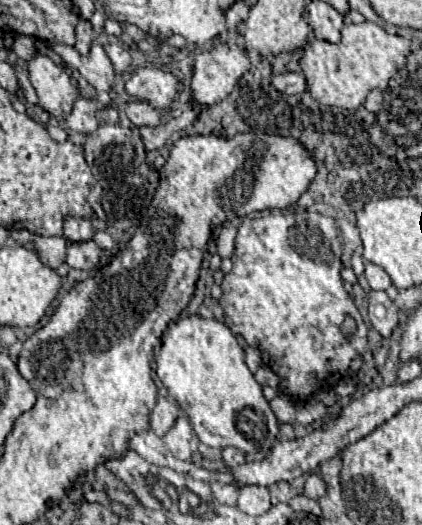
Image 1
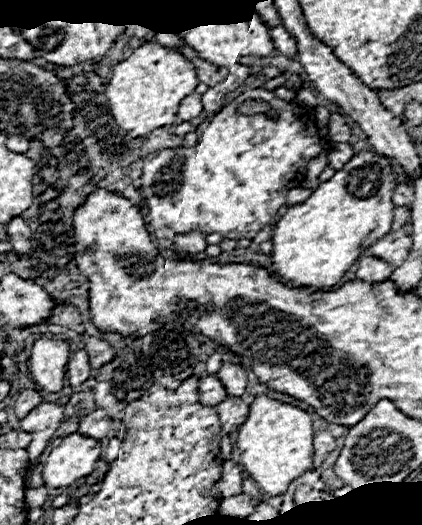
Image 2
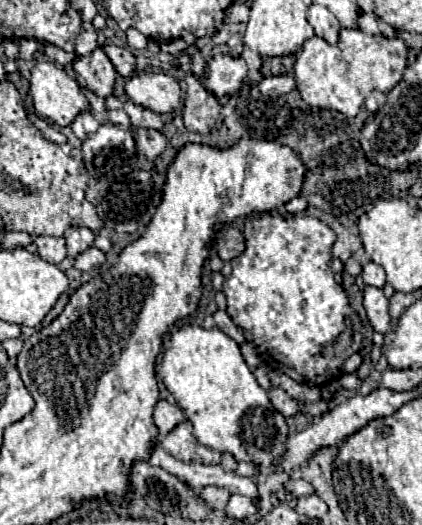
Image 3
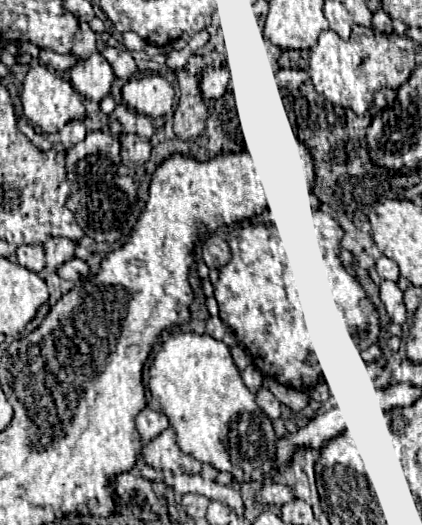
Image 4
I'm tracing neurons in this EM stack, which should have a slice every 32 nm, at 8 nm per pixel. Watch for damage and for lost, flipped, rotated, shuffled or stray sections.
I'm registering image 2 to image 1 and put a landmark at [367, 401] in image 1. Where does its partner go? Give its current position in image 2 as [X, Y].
[318, 74]

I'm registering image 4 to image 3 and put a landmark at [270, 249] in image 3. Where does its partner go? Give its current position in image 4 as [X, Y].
[254, 256]

